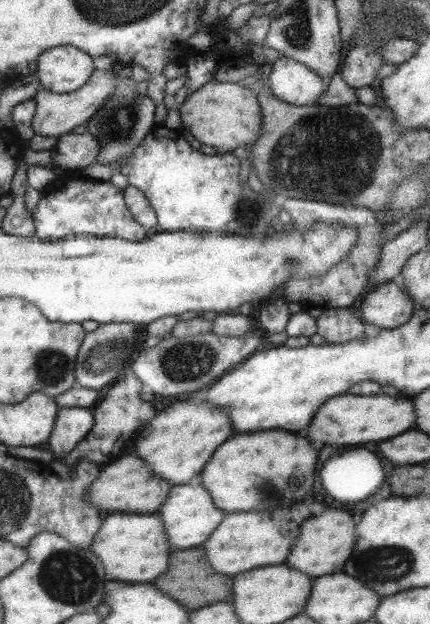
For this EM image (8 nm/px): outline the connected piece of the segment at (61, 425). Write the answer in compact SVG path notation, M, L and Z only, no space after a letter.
M62 407L56 416L52 434L48 438L50 450L56 456L70 454L90 432L92 424L94 424L94 414L90 408Z

